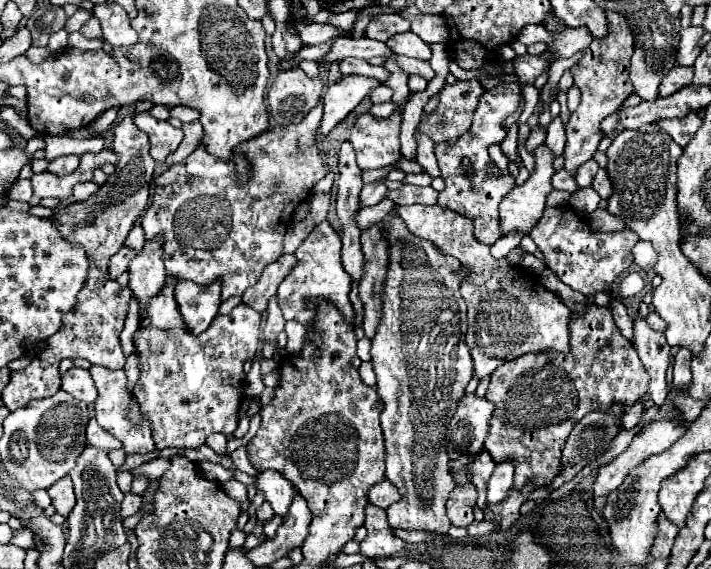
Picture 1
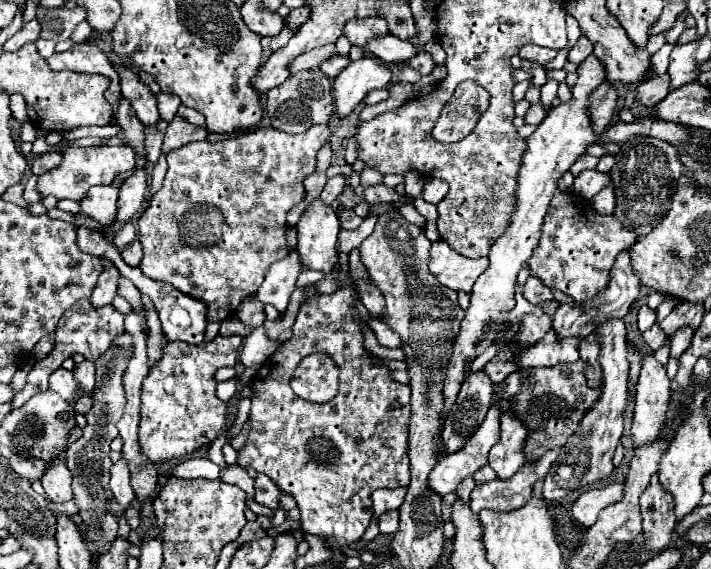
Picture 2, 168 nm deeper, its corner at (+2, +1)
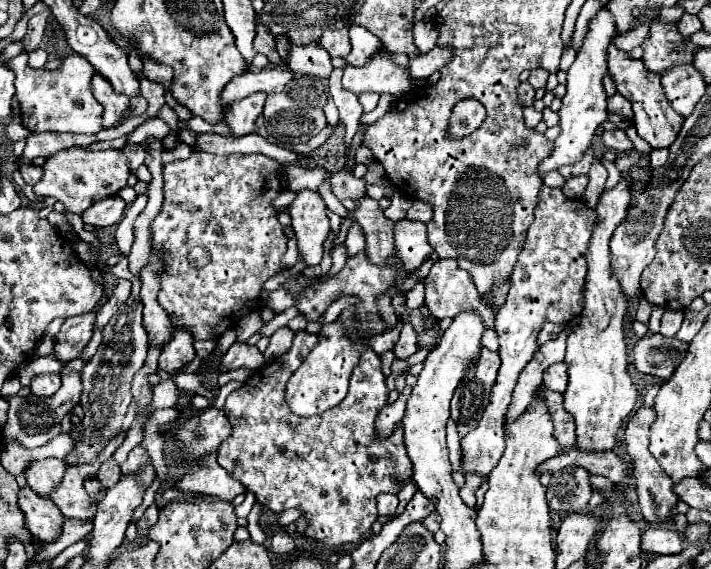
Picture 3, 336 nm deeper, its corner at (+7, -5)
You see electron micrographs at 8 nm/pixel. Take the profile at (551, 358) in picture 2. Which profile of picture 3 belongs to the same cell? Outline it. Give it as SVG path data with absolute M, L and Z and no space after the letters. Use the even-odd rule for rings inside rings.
M563 362L549 366L545 370L545 374L543 374L543 384L553 392L565 394L565 388L567 388L567 366Z

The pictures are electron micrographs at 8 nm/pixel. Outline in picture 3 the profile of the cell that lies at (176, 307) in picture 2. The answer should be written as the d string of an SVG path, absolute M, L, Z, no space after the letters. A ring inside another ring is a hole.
M177 328L175 330L175 338L163 348L163 352L159 356L159 368L169 372L169 374L175 374L183 366L193 362L195 350L193 350L191 342L193 342L193 336L187 330Z

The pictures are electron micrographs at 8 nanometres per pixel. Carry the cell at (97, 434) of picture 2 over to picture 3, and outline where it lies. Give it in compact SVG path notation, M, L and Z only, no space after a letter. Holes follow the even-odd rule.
M129 296L129 300L113 314L109 324L103 328L103 342L81 372L83 374L81 406L85 418L83 418L83 436L77 444L79 462L93 460L107 446L107 442L119 432L125 412L131 404L129 388L133 374L143 366L145 356L147 356L147 334L141 324L141 300Z

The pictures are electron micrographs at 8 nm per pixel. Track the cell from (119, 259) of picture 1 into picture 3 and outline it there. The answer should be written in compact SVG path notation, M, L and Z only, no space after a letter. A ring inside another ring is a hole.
M81 314L65 320L57 334L57 344L53 348L53 356L61 364L67 364L81 356L83 348L89 344L93 336L93 322L95 314Z

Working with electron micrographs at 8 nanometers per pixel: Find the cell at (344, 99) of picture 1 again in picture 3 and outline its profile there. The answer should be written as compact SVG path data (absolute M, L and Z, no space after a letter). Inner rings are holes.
M381 50L361 68L347 66L343 74L343 88L353 94L377 92L401 98L411 90L409 78L409 66L397 66L391 60L391 54L387 50Z

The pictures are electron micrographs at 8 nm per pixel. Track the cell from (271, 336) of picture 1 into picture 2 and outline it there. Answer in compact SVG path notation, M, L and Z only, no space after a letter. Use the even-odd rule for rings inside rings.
M292 250L286 258L282 258L282 262L276 262L274 266L270 266L262 286L256 292L258 300L262 300L264 304L272 304L284 312L300 272L302 268L298 264L298 254L296 250Z

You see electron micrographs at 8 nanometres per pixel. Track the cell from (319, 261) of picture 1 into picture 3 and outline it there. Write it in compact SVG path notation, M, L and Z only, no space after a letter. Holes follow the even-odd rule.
M301 190L297 192L295 200L285 208L285 212L291 216L299 254L309 266L319 264L323 256L323 242L331 230L323 198L319 196L319 192Z

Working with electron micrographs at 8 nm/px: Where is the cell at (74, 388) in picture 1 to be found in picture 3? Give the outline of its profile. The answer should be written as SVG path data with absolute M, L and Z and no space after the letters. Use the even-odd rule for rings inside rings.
M39 374L29 384L33 396L53 396L59 386L61 386L59 374Z

